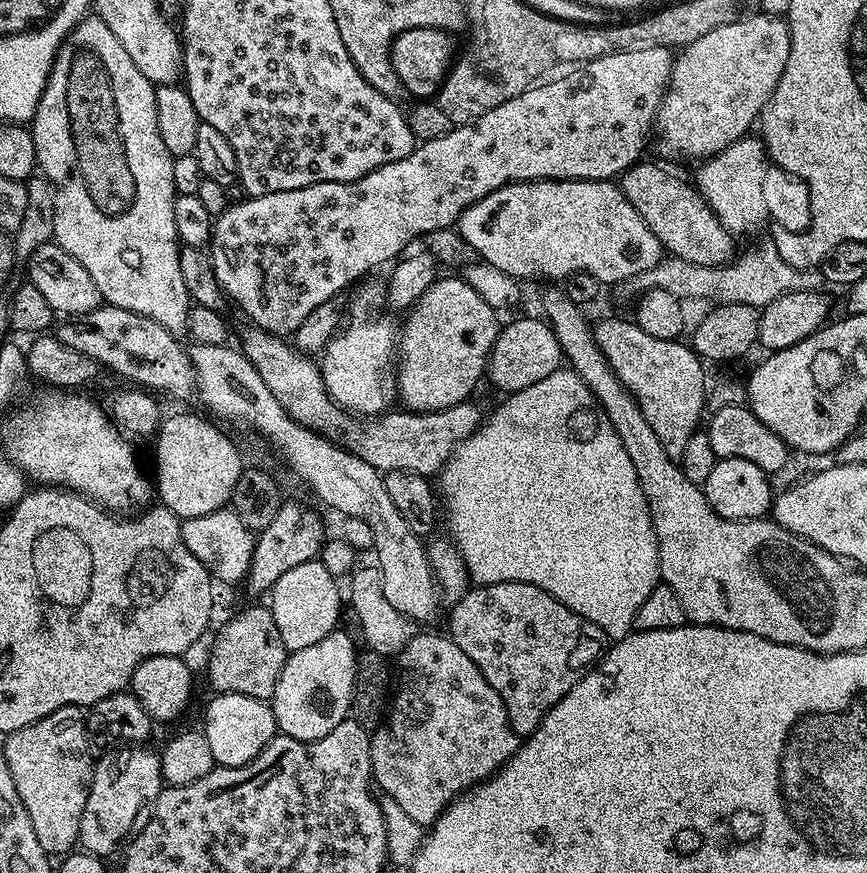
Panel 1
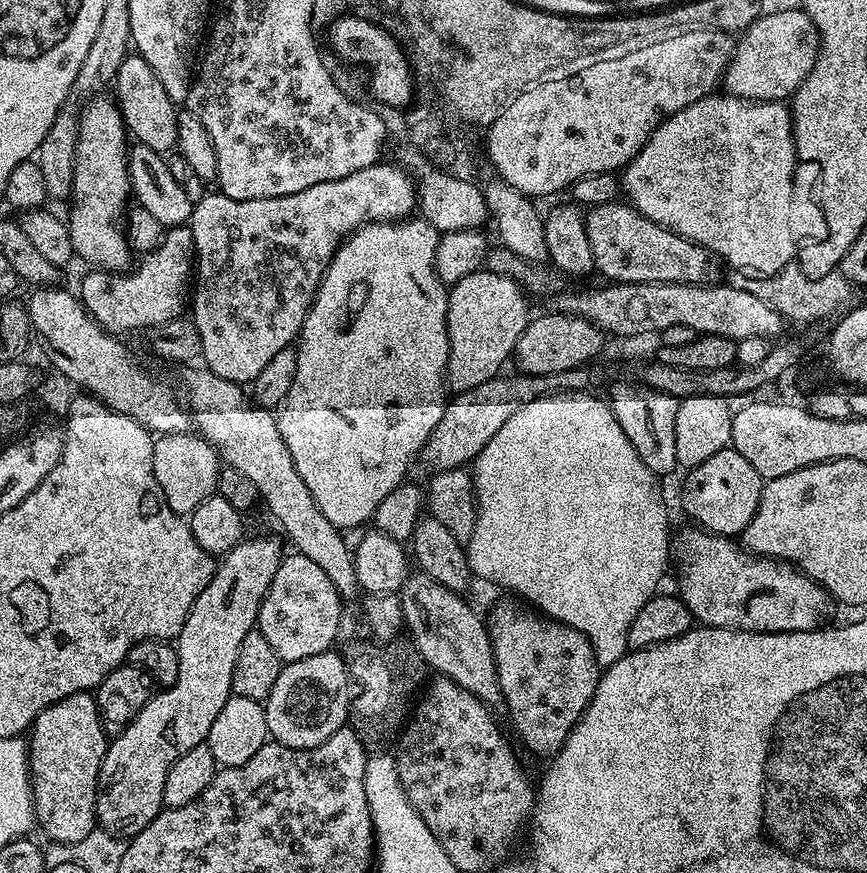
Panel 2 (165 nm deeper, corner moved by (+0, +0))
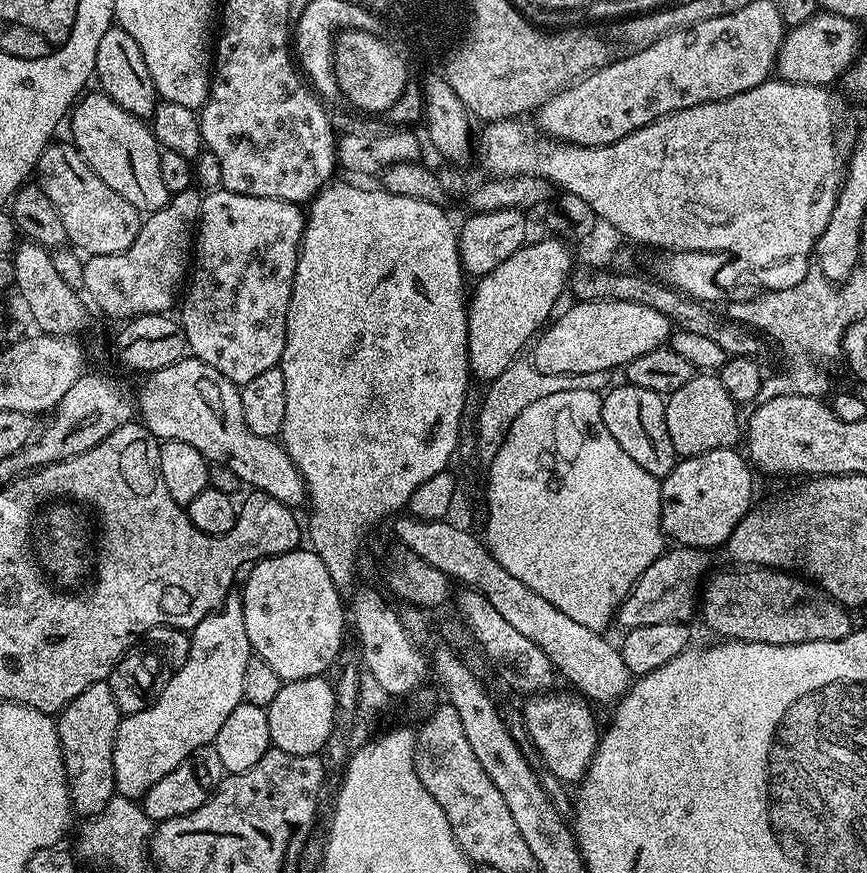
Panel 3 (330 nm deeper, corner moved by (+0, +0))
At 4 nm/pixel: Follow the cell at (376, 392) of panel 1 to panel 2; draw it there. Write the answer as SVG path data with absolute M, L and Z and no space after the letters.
M405 218L395 222L383 224L366 224L357 228L352 235L341 243L332 255L324 277L313 298L304 325L300 327L298 343L295 345L298 370L294 370L294 382L290 386L290 394L284 400L278 412L278 423L282 442L286 442L286 450L290 450L290 458L294 458L294 470L306 482L306 490L314 498L318 510L326 514L326 519L333 526L341 530L356 528L373 519L378 510L378 502L386 498L386 494L396 491L405 483L408 467L412 459L419 457L426 446L438 422L442 419L446 405L446 377L448 375L448 355L450 342L448 341L448 293L449 289L436 275L436 251L440 245L441 233L437 232L430 222L423 218Z

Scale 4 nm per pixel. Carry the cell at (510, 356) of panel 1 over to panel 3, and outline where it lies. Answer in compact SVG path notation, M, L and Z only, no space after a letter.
M592 300L573 305L564 313L561 311L535 337L530 362L542 374L580 375L620 370L634 358L642 358L642 354L650 354L650 350L665 347L674 332L673 321L666 314L638 302Z

